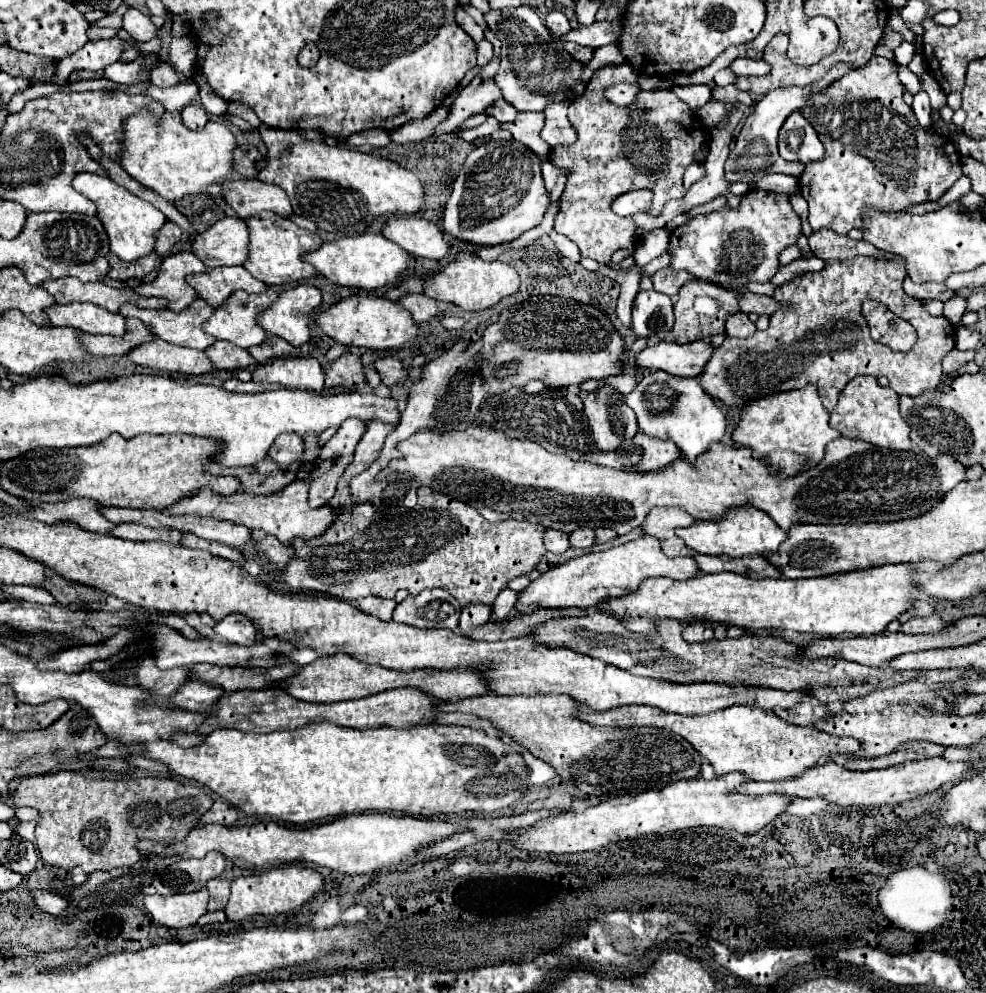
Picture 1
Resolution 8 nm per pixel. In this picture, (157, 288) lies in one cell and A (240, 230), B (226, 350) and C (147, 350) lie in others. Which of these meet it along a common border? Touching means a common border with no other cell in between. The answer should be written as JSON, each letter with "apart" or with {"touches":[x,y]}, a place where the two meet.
{"A":{"touches":[198,256]},"B":"apart","C":"apart"}

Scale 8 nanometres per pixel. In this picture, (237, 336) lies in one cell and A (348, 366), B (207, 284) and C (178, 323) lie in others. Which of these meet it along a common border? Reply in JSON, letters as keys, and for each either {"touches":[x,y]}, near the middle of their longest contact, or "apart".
{"A":"apart","B":{"touches":[242,290]},"C":{"touches":[205,330]}}

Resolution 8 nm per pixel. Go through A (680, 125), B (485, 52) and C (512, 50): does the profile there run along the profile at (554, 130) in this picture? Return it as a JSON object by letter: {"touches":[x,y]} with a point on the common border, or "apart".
{"A":{"touches":[572,126]},"B":"apart","C":{"touches":[556,101]}}

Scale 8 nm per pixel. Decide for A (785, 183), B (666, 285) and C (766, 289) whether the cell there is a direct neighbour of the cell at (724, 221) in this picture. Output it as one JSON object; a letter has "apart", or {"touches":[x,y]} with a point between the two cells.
{"A":{"touches":[769,191]},"B":{"touches":[682,271]},"C":{"touches":[757,282]}}

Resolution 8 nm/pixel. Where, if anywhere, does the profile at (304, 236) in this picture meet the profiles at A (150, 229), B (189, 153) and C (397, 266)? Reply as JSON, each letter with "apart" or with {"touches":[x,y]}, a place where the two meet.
{"A":"apart","B":"apart","C":{"touches":[308,261]}}

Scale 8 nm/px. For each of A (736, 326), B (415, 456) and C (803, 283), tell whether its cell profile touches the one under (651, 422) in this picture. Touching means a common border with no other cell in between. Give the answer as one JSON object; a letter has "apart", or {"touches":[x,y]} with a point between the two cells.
{"A":"apart","B":{"touches":[699,456]},"C":{"touches":[703,390]}}

